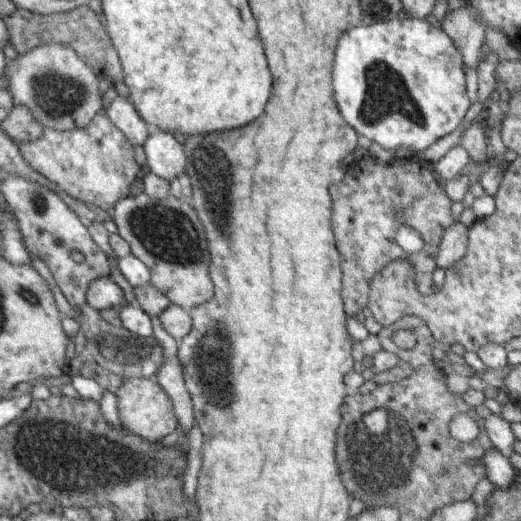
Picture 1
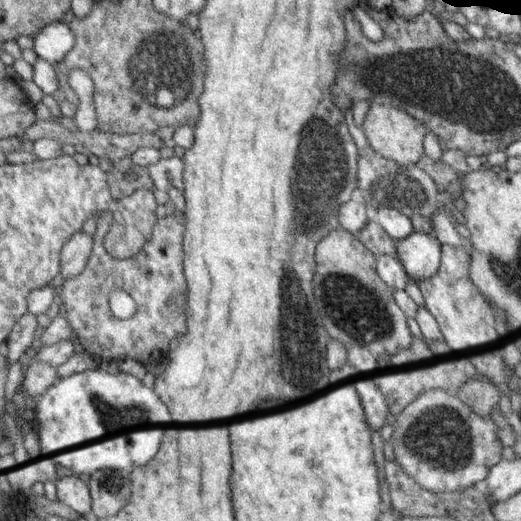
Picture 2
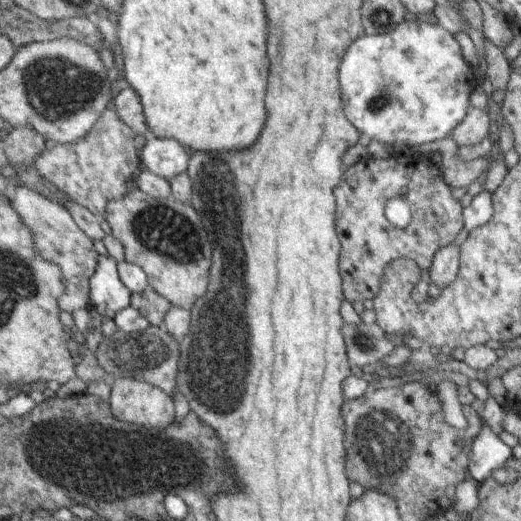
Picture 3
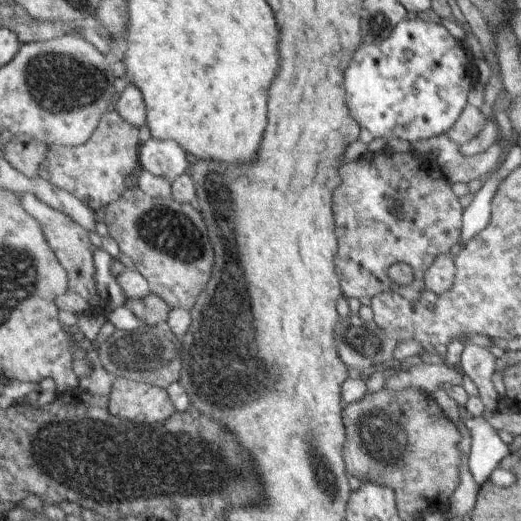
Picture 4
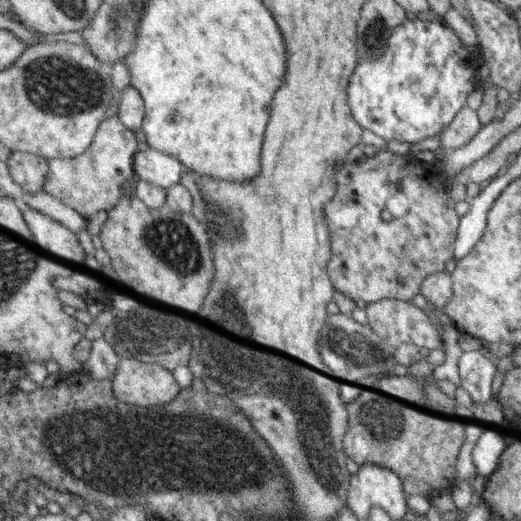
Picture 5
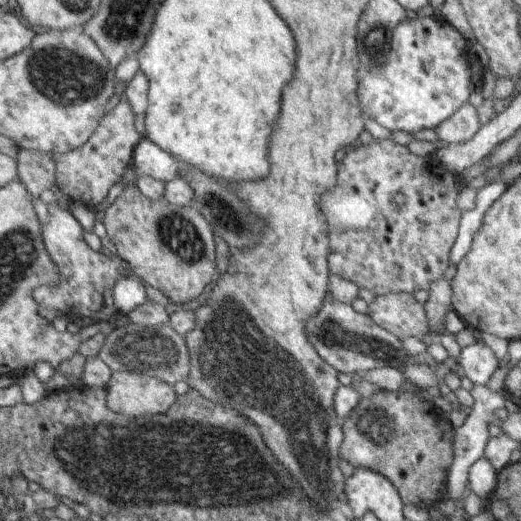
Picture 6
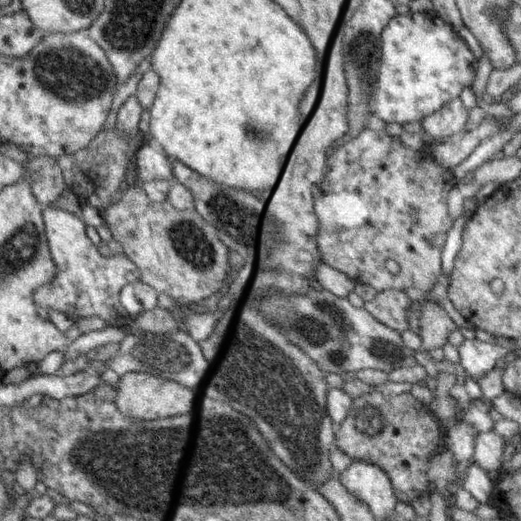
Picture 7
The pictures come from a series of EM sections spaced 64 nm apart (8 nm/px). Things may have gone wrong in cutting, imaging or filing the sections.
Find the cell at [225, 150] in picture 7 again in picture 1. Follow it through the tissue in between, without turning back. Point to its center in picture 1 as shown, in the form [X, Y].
[189, 50]

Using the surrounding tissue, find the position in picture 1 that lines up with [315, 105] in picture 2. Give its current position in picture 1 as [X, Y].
[226, 427]

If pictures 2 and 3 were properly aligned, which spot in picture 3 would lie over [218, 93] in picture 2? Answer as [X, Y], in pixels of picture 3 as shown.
[324, 430]

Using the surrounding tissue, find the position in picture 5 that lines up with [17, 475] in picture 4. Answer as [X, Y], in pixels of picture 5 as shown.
[19, 468]

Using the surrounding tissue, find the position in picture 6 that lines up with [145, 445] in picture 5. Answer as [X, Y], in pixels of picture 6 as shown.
[141, 456]

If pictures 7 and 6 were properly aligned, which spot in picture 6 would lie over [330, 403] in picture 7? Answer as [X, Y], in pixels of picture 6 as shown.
[336, 405]

